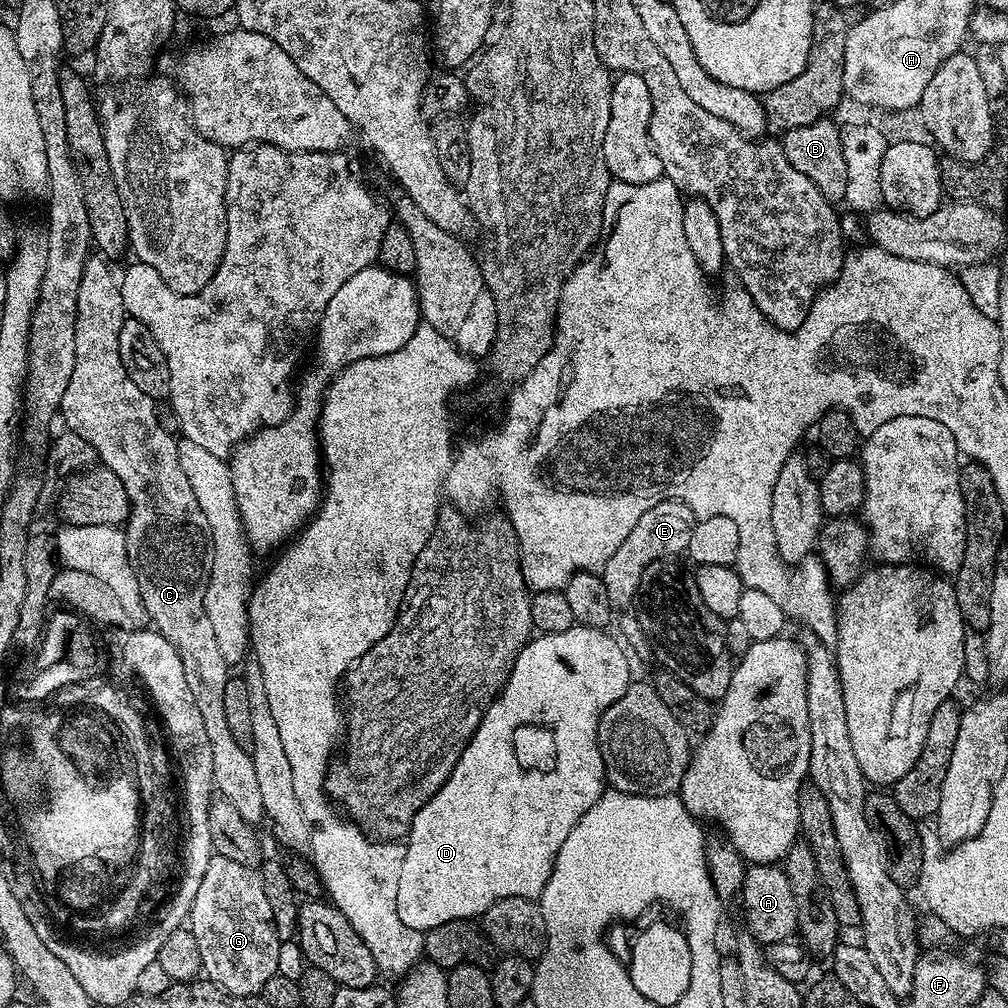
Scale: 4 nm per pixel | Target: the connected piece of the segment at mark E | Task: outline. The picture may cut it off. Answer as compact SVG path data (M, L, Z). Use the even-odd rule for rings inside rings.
M663 500L658 506L650 506L650 510L638 518L634 530L626 534L626 542L610 554L610 562L606 562L602 569L606 594L610 594L613 606L631 605L635 601L642 574L650 562L683 557L690 546L692 528L696 523L696 515L680 500Z

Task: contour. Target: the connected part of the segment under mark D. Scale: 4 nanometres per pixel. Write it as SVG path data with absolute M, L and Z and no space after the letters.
M574 626L558 634L545 632L529 640L527 646L518 654L514 670L510 670L510 678L505 682L500 695L484 712L474 738L470 738L466 750L462 750L462 758L458 758L450 778L442 786L442 790L438 790L438 794L434 794L434 798L430 798L430 802L426 802L426 806L422 806L422 810L416 812L412 829L408 831L406 843L403 845L402 874L398 878L398 918L402 918L406 926L410 926L416 932L425 933L451 920L483 917L484 911L502 898L539 901L542 890L546 890L546 882L554 870L558 850L562 850L562 842L566 842L570 830L578 826L582 814L586 814L586 810L590 810L590 806L594 806L594 802L598 802L598 798L606 791L604 763L598 742L600 719L605 710L614 706L614 702L618 702L622 694L626 694L633 679L632 672L628 669L627 654L620 649L619 642L614 637L607 636L608 634L602 628L583 626Z

